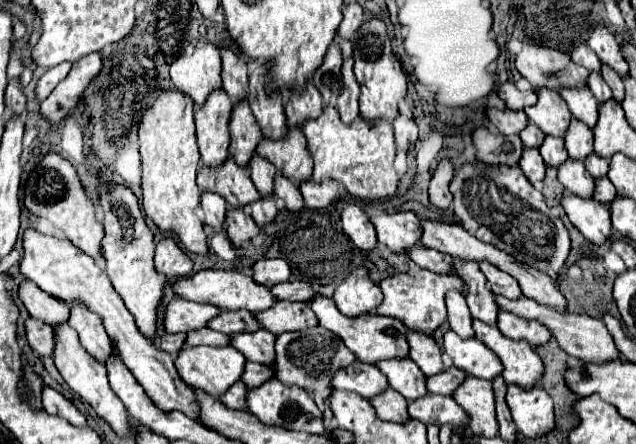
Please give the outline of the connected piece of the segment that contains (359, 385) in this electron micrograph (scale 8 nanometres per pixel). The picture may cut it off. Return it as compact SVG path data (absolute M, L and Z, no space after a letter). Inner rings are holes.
M353 361L349 367L333 375L333 387L339 391L359 393L365 399L373 399L375 395L379 395L379 391L385 391L389 383L375 365Z

